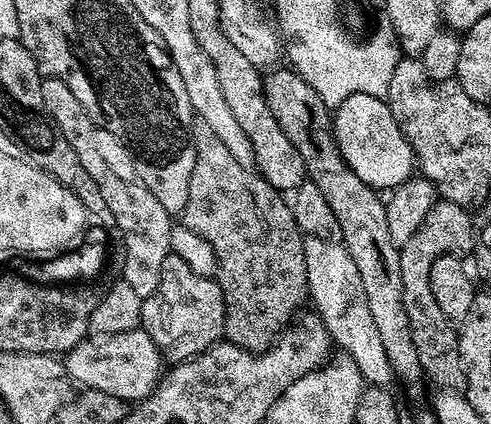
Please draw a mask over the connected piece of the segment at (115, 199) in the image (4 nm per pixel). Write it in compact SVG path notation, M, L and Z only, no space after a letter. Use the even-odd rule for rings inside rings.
M51 80L42 81L42 97L46 114L53 120L55 126L68 138L68 146L76 150L76 158L80 158L80 166L92 174L92 182L96 189L97 199L107 208L109 219L116 222L116 226L122 235L122 241L126 247L126 257L122 267L121 279L136 294L143 298L152 295L156 286L160 286L160 270L164 266L164 258L172 255L170 250L170 229L172 227L172 214L160 206L160 201L155 198L148 189L134 180L125 180L114 173L103 161L94 141L95 121L76 102L76 97L64 82Z

